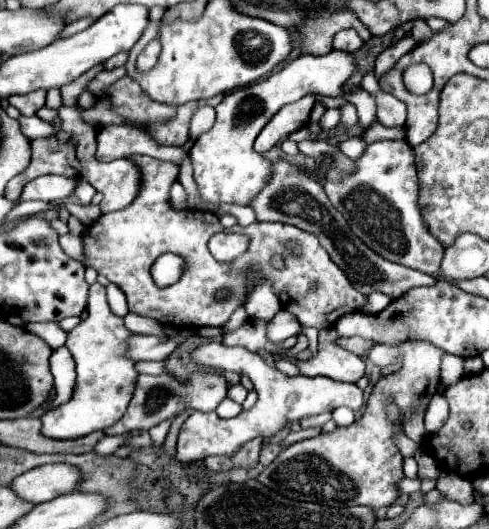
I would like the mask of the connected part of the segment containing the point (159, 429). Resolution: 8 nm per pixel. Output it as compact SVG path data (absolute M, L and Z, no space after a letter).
M173 416L149 430L149 435L154 445L159 445L164 442L166 435L170 429L171 423L175 419L175 417L176 416Z

